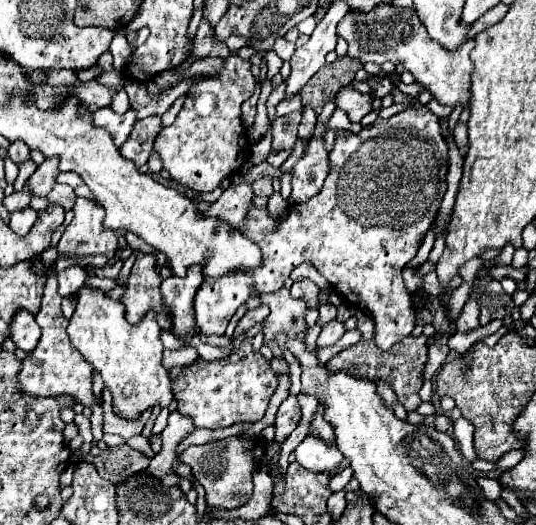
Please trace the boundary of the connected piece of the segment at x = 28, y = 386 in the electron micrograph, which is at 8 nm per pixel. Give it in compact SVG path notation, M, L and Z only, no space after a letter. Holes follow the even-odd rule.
M53 271L47 277L45 285L45 295L43 295L43 305L41 311L35 315L43 335L39 345L23 359L23 369L19 373L19 389L25 395L35 395L35 397L53 397L53 395L73 395L77 401L91 408L90 417L91 430L94 440L99 442L103 438L103 409L98 404L91 391L91 375L93 367L85 361L85 357L69 343L67 335L67 325L69 321L61 313L61 295L57 291L57 271ZM63 387L63 389L61 389Z

